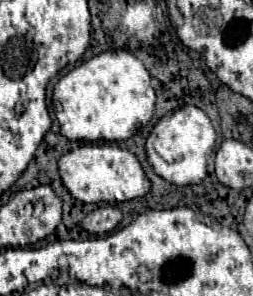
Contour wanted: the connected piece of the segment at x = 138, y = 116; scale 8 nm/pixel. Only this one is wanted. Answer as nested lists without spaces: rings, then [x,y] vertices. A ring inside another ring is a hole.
[[[125,49],[103,51],[59,79],[53,89],[53,109],[61,125],[61,135],[71,141],[123,141],[151,121],[155,111],[155,89],[151,87],[149,71],[135,55]]]

